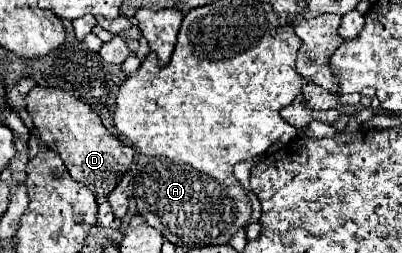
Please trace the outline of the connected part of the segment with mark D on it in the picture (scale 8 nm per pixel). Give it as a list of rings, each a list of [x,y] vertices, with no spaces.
[[[35,86],[27,98],[27,112],[35,124],[35,132],[39,138],[55,150],[69,174],[83,182],[95,196],[107,196],[119,182],[119,178],[127,172],[135,152],[131,146],[119,142],[99,120],[99,114],[91,110],[85,102],[71,96],[59,88]]]

